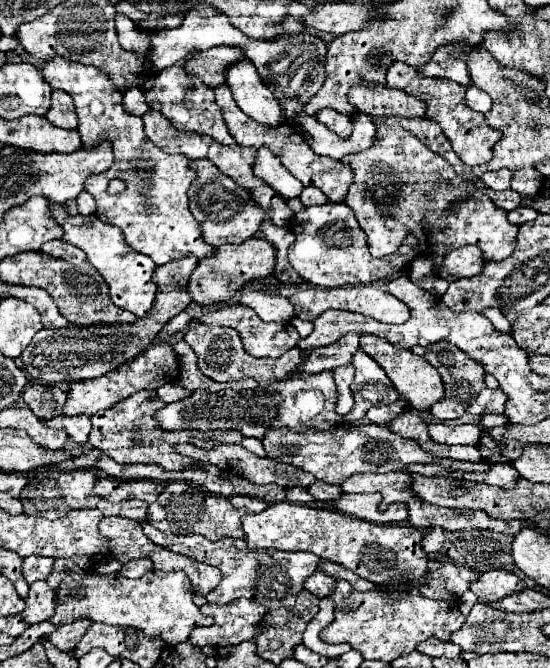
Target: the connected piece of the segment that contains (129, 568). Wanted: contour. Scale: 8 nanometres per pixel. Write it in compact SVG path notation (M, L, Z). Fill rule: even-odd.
M147 558L129 560L129 562L121 568L121 576L125 576L125 578L139 578L139 576L143 576L143 574L149 572L149 570L153 570L153 566L151 566L151 562L149 562Z

